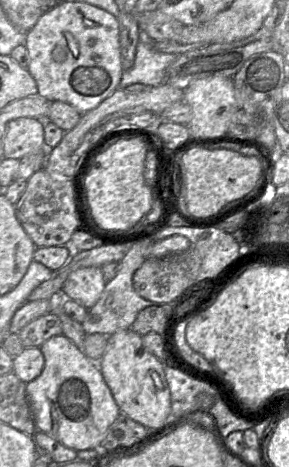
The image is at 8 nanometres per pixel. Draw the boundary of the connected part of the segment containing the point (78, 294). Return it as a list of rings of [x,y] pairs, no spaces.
[[[101,267],[79,268],[66,279],[60,297],[72,299],[90,309],[100,299],[105,285]]]

